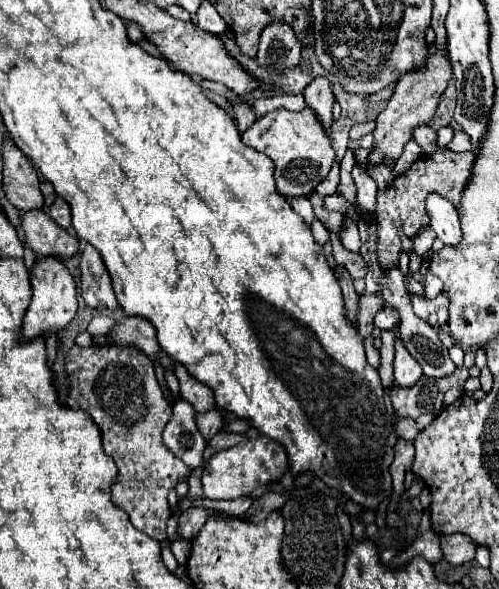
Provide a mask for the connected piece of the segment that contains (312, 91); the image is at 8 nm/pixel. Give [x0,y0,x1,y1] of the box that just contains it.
[303,76,333,132]

